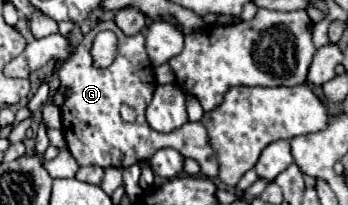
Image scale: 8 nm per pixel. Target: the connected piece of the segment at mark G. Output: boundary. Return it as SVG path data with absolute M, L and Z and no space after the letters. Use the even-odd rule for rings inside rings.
M103 21L95 25L79 43L75 55L71 55L71 59L61 67L59 79L61 79L61 89L65 95L65 101L61 105L61 117L63 117L61 131L65 135L71 155L77 159L81 167L83 165L131 167L135 163L149 161L159 149L171 147L171 149L177 149L183 157L195 159L201 167L203 177L207 179L217 177L219 165L217 165L215 153L211 151L211 145L207 143L207 131L199 121L197 123L187 121L181 129L175 129L171 133L159 133L147 125L145 109L153 97L157 83L153 77L153 65L145 51L143 33L129 37L113 21ZM101 31L113 31L119 39L117 57L105 69L95 67L93 55L91 55L93 39ZM123 105L135 109L133 121L125 121L121 117Z

